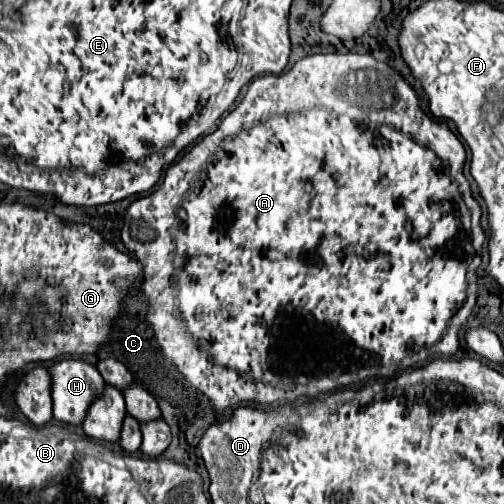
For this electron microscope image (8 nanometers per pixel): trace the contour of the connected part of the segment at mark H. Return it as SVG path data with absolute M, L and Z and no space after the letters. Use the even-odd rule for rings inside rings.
M66 358L56 362L52 368L52 398L54 398L54 418L58 422L70 424L70 426L80 426L84 422L84 416L90 408L90 404L104 392L106 382L102 380L100 372L90 366L84 360L74 360L74 358Z

